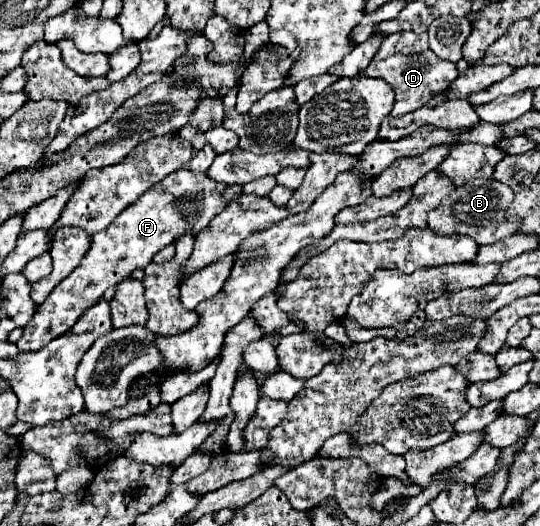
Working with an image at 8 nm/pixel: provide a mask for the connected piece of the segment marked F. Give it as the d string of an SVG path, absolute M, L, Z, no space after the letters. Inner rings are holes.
M178 169L174 173L170 173L164 181L156 183L152 189L148 189L136 203L132 203L130 207L126 207L104 231L96 233L92 237L92 247L88 249L88 253L84 255L84 259L80 261L80 267L76 267L76 271L72 271L64 281L60 281L52 293L48 295L48 299L36 309L34 317L30 319L30 323L24 327L24 333L20 337L20 341L16 343L20 351L38 351L40 347L44 347L46 343L50 343L52 339L60 337L64 331L68 331L68 327L72 327L80 315L92 307L108 287L118 285L122 279L126 279L134 269L142 269L146 267L152 257L164 249L168 243L174 243L180 235L186 233L200 233L220 211L224 211L226 207L226 199L224 199L224 191L226 191L226 183L216 183L212 179L208 179L208 175L196 175L190 169Z

